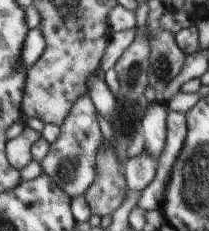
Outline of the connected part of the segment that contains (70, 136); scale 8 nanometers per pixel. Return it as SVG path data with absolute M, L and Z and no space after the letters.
M88 92L76 99L69 115L60 125L59 137L50 143L48 154L41 164L43 174L46 174L68 194L70 198L84 195L96 178L95 160L98 149L103 141L97 110Z

